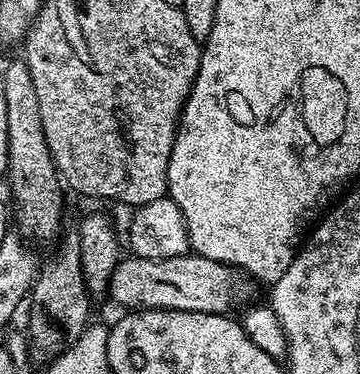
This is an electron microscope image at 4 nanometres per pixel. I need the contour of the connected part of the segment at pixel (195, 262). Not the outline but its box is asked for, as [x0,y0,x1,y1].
[108,253,254,315]

